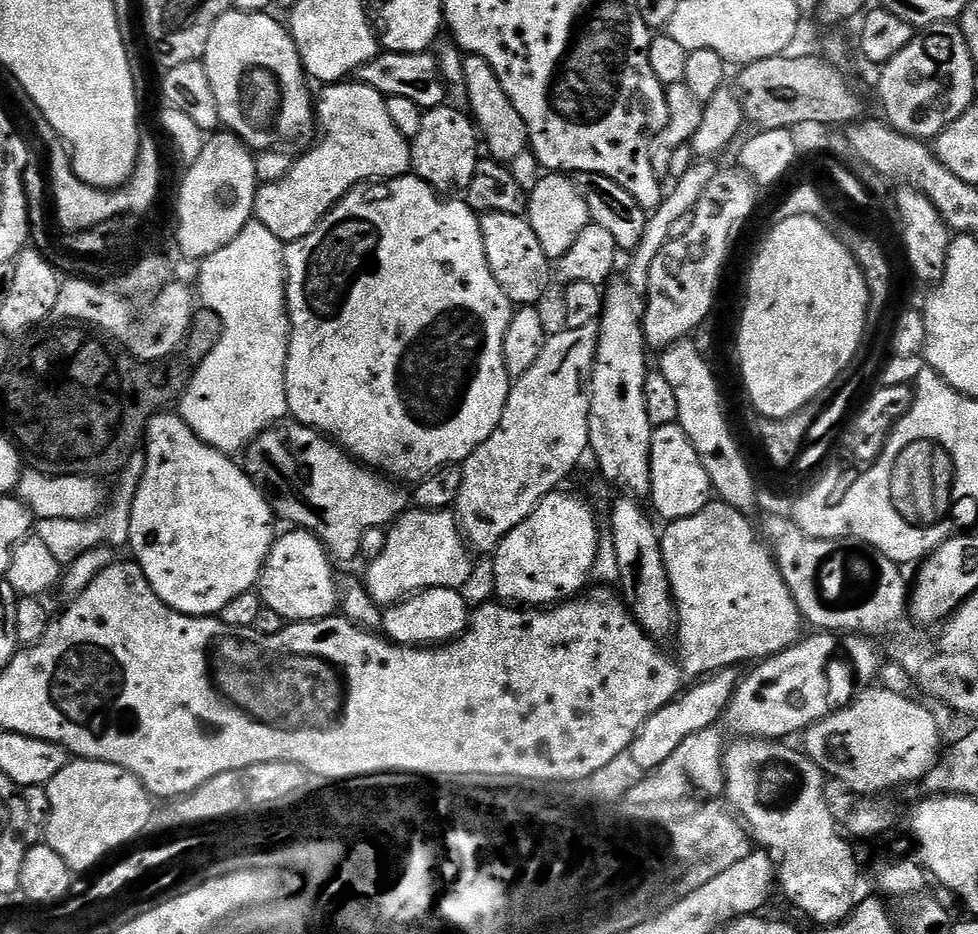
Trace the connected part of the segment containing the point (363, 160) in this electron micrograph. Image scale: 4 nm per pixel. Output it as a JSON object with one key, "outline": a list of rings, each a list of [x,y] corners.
{"outline":[[[359,82],[329,84],[323,91],[321,96],[319,93],[314,107],[318,128],[321,133],[324,131],[324,137],[320,141],[317,139],[307,149],[309,152],[305,156],[298,157],[285,176],[280,176],[269,184],[261,183],[256,189],[255,219],[266,226],[270,234],[285,242],[310,234],[310,230],[314,230],[314,226],[322,222],[324,215],[350,189],[365,182],[395,180],[398,176],[406,176],[412,172],[412,145],[409,137],[398,134],[398,126],[394,126],[390,118],[388,101],[383,94]]]}

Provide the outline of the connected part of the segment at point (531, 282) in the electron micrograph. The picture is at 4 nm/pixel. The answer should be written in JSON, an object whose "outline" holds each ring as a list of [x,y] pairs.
{"outline":[[[485,212],[480,216],[480,229],[486,250],[486,262],[502,290],[516,306],[536,306],[541,302],[550,280],[550,261],[538,234],[523,216]]]}

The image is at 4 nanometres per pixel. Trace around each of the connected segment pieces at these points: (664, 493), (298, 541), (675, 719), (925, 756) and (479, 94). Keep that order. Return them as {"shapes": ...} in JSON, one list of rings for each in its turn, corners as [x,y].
{"shapes":[[[[679,425],[657,428],[652,434],[652,453],[650,454],[650,474],[652,475],[652,494],[650,503],[656,507],[655,515],[661,516],[664,522],[690,518],[701,512],[713,499],[712,483],[706,474],[706,466],[698,458],[698,450],[690,442],[690,438],[681,430]]],[[[288,530],[285,534],[277,535],[267,562],[264,563],[264,571],[260,573],[258,595],[263,607],[274,610],[285,622],[303,622],[306,620],[325,620],[333,615],[341,603],[341,589],[338,587],[338,577],[332,569],[333,557],[327,548],[320,543],[317,536],[303,530]]],[[[725,670],[693,683],[696,685],[692,689],[689,687],[683,695],[662,710],[655,712],[645,722],[630,749],[635,762],[644,768],[645,773],[655,773],[656,769],[678,750],[678,746],[686,741],[686,738],[721,723],[736,692],[738,685],[736,674],[735,671]]],[[[879,686],[869,687],[867,690],[861,691],[861,696],[853,702],[849,708],[844,708],[841,712],[833,711],[827,715],[823,720],[818,721],[815,725],[809,728],[803,733],[802,739],[804,739],[804,745],[802,745],[803,751],[809,756],[812,761],[818,765],[821,772],[824,773],[825,777],[837,780],[840,784],[845,784],[852,792],[861,792],[859,795],[864,798],[872,798],[877,794],[884,794],[880,792],[888,792],[895,784],[912,784],[915,782],[923,781],[924,777],[927,776],[928,771],[931,768],[936,767],[938,763],[938,757],[941,755],[940,752],[940,736],[942,740],[942,728],[936,725],[936,720],[923,708],[920,704],[915,704],[912,700],[907,700],[900,692],[891,692],[888,688],[878,688]]],[[[465,55],[464,73],[468,91],[467,107],[474,117],[486,152],[488,148],[487,155],[493,160],[511,162],[529,147],[528,131],[522,114],[518,114],[518,110],[514,110],[514,102],[506,98],[506,90],[502,90],[502,82],[498,82],[498,74],[490,70],[490,62],[486,62],[486,58]]]]}

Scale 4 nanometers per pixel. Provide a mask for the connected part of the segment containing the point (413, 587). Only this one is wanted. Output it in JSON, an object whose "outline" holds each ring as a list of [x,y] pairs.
{"outline":[[[413,507],[403,512],[396,523],[387,529],[388,537],[384,540],[384,549],[376,556],[376,561],[368,568],[366,587],[374,604],[391,606],[399,604],[417,592],[424,592],[427,588],[455,588],[463,589],[463,584],[472,576],[472,560],[469,545],[466,543],[457,520],[451,511],[425,512],[424,509]]]}

